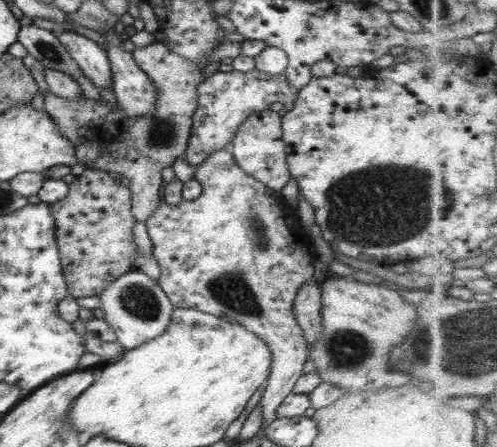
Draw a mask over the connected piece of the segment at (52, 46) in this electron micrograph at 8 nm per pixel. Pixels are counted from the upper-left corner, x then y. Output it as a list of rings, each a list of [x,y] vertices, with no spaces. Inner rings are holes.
[[[31,23],[18,30],[16,41],[26,49],[30,57],[39,61],[44,68],[55,69],[71,77],[78,84],[84,98],[100,100],[98,89],[69,56],[69,53],[57,40],[56,34]]]

